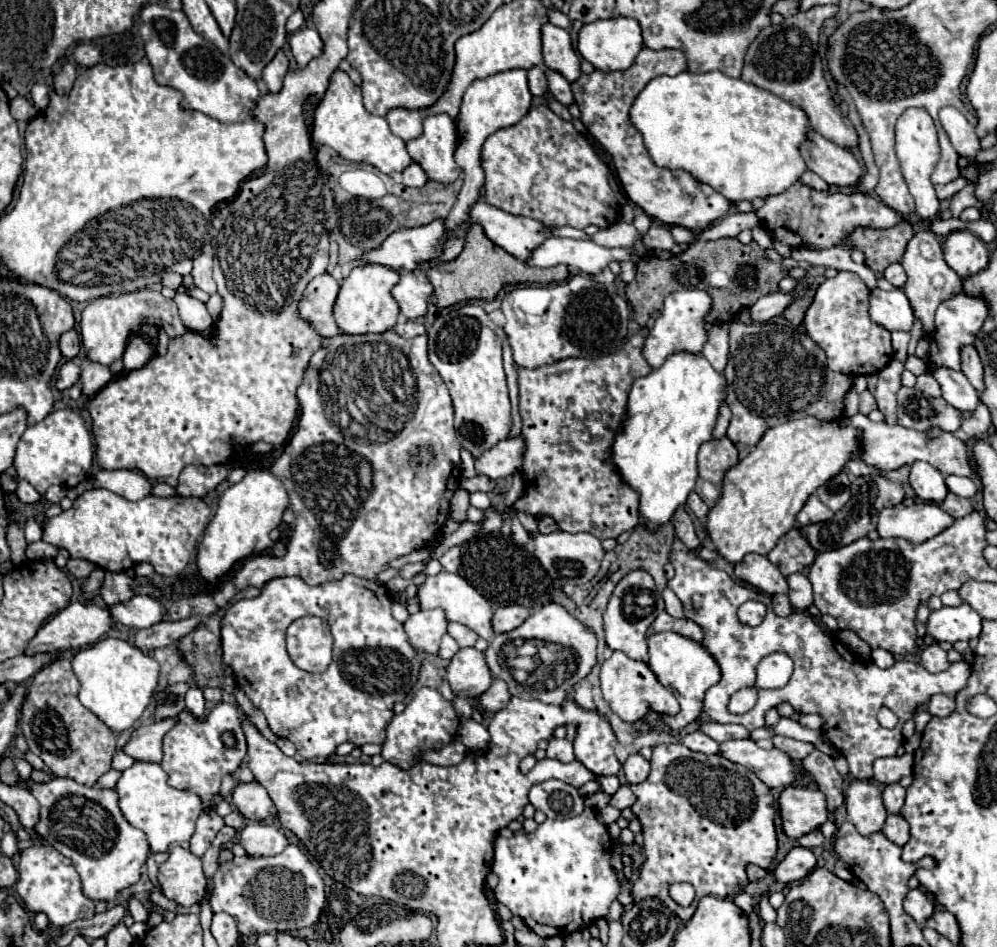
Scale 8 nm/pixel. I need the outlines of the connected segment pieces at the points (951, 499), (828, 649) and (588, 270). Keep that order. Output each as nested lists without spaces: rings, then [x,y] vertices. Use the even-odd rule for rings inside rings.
[[[948,493],[948,497],[940,503],[944,511],[948,511],[952,517],[960,519],[960,517],[966,517],[974,511],[974,505],[970,499],[964,499],[964,497],[958,497],[954,493]]]
[[[674,537],[674,543],[672,543],[672,551],[670,551],[670,563],[672,567],[676,569],[676,575],[668,581],[668,587],[678,595],[678,599],[682,601],[684,605],[684,615],[692,621],[696,621],[704,631],[706,631],[706,637],[702,639],[704,647],[712,653],[712,657],[716,659],[716,663],[720,665],[720,671],[722,671],[722,679],[718,685],[710,687],[706,691],[706,699],[704,699],[704,711],[710,715],[712,721],[716,723],[740,723],[744,725],[746,729],[758,729],[758,727],[764,727],[764,713],[772,707],[778,707],[780,703],[790,703],[798,713],[820,713],[824,717],[824,731],[826,735],[830,737],[830,741],[834,743],[834,747],[838,749],[840,755],[846,757],[848,765],[850,765],[850,775],[854,779],[872,779],[872,763],[878,759],[878,757],[892,757],[896,755],[898,747],[902,745],[904,737],[902,737],[902,725],[904,721],[912,719],[916,709],[926,705],[930,701],[932,695],[938,695],[938,693],[944,693],[948,697],[954,697],[958,691],[962,691],[968,683],[968,677],[970,677],[970,665],[966,661],[958,661],[958,663],[952,663],[948,667],[948,671],[942,671],[942,673],[928,673],[922,665],[916,665],[912,661],[896,661],[890,669],[880,669],[876,667],[872,661],[860,661],[858,657],[852,655],[852,651],[848,651],[842,643],[838,645],[826,631],[822,631],[818,627],[818,623],[814,621],[814,617],[810,617],[808,613],[802,613],[802,611],[794,611],[790,617],[778,617],[774,615],[774,609],[772,609],[772,597],[766,595],[766,593],[760,593],[752,587],[744,587],[736,581],[730,579],[730,575],[722,569],[716,569],[712,567],[708,561],[704,561],[698,553],[686,549],[686,545]],[[750,599],[756,599],[756,601],[762,601],[766,607],[768,607],[768,613],[764,617],[764,621],[758,625],[758,627],[742,627],[736,619],[736,609],[744,603],[744,601],[750,601]],[[776,651],[782,651],[786,653],[790,659],[794,659],[794,673],[788,681],[786,687],[782,689],[760,689],[758,691],[758,701],[754,705],[752,711],[748,711],[746,715],[730,715],[728,709],[726,709],[726,703],[730,699],[732,693],[736,693],[738,689],[744,689],[744,687],[754,687],[754,681],[756,681],[756,665],[758,661],[764,657],[764,655],[770,655],[770,653],[776,653]],[[880,707],[888,707],[892,709],[896,715],[898,715],[898,725],[894,729],[884,729],[878,725],[876,721],[876,713]]]
[[[552,237],[546,239],[528,259],[534,267],[552,267],[552,265],[570,265],[578,267],[584,275],[600,275],[612,261],[640,259],[632,253],[630,248],[600,247],[594,241],[578,241],[578,239],[564,239],[564,237]]]

